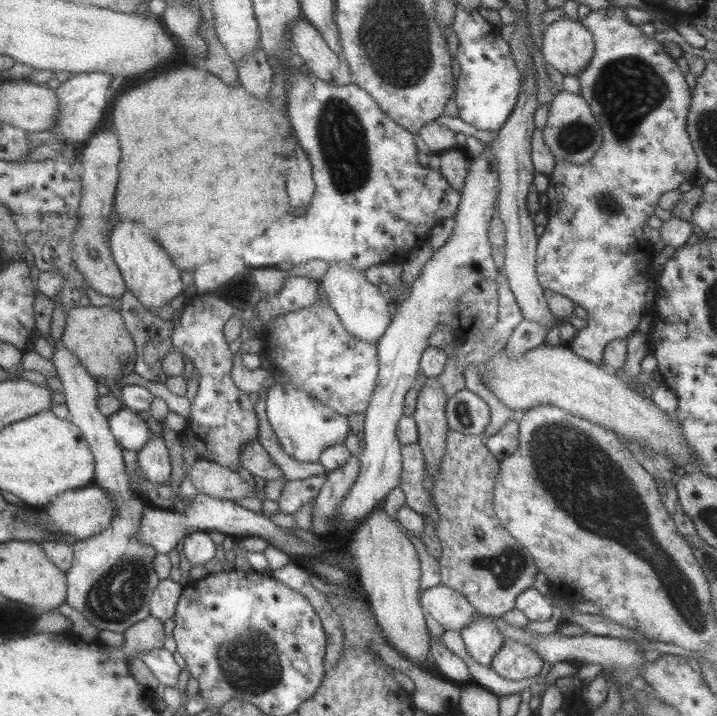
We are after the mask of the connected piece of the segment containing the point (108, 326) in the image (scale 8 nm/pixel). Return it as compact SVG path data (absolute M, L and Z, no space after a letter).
M88 305L71 308L66 313L60 342L63 342L67 350L71 350L71 354L75 354L79 364L93 378L103 377L112 381L133 373L133 363L136 359L133 339L129 336L121 316L110 307L95 308Z

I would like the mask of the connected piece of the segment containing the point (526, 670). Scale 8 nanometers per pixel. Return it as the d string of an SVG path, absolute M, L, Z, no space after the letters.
M505 638L499 650L491 656L489 668L505 679L523 680L538 675L543 661L528 646Z

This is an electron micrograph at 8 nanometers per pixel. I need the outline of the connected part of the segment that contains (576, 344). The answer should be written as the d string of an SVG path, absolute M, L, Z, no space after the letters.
M608 5L607 8L601 8L601 10L591 10L587 16L583 16L579 21L592 35L594 53L591 59L588 60L587 66L576 77L579 80L580 95L583 97L583 100L587 101L589 108L591 108L591 114L600 124L602 143L595 151L595 154L583 164L573 164L573 162L565 162L563 160L557 162L557 160L554 160L555 164L552 172L548 174L549 184L547 184L547 190L544 192L545 196L547 196L544 208L547 214L547 222L536 244L535 273L542 290L551 290L561 294L561 296L568 298L572 303L578 304L587 311L587 326L577 331L576 335L566 345L572 350L573 354L604 367L601 360L603 358L604 346L613 339L627 338L631 331L638 326L643 314L647 312L645 302L646 285L647 281L652 279L651 265L655 250L643 234L643 225L647 224L649 216L654 214L659 196L663 192L675 190L681 182L692 180L693 174L697 171L697 160L693 147L691 147L691 139L689 139L687 129L685 129L685 116L687 116L687 108L691 104L691 94L685 82L684 74L680 72L675 59L663 51L662 44L642 34L643 32L639 26L631 24L625 16L623 7Z

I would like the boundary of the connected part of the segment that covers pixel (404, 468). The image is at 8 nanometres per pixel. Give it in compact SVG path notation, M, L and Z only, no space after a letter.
M418 442L402 444L399 453L401 454L401 474L399 474L398 486L405 496L404 504L421 515L436 514L431 496L423 487L425 468Z

